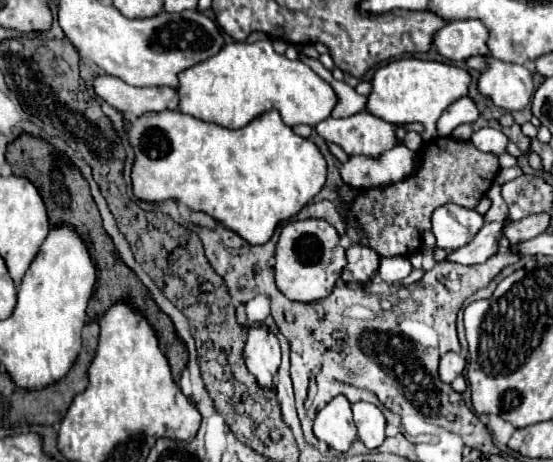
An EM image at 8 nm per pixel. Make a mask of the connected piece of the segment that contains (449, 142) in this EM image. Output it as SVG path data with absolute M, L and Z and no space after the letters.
M439 136L423 142L417 152L417 168L407 178L389 186L357 190L351 202L335 202L347 222L347 236L363 246L373 248L379 256L413 256L423 246L423 232L431 230L431 214L445 204L475 208L487 194L499 172L499 158L481 152L471 140Z

